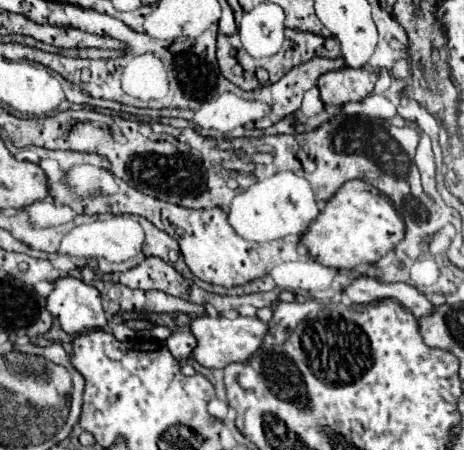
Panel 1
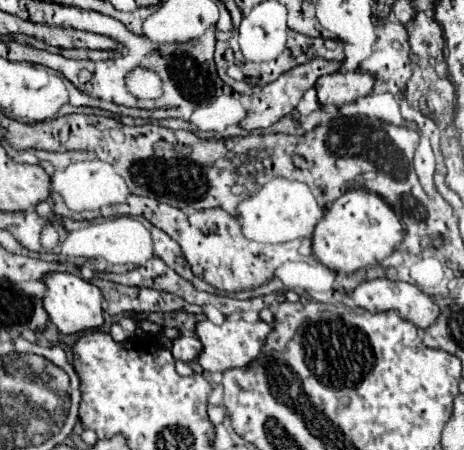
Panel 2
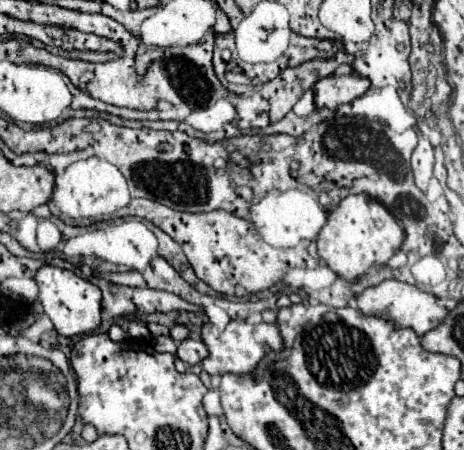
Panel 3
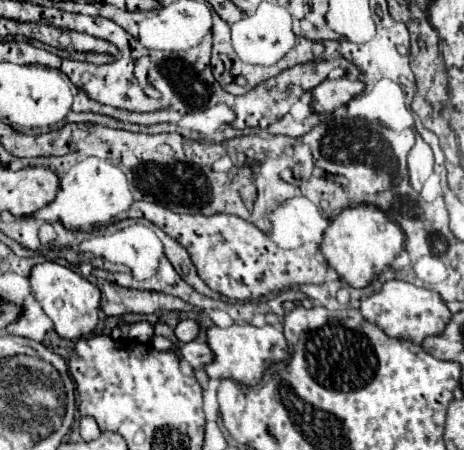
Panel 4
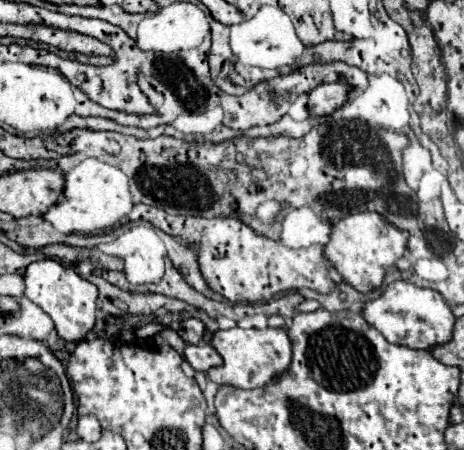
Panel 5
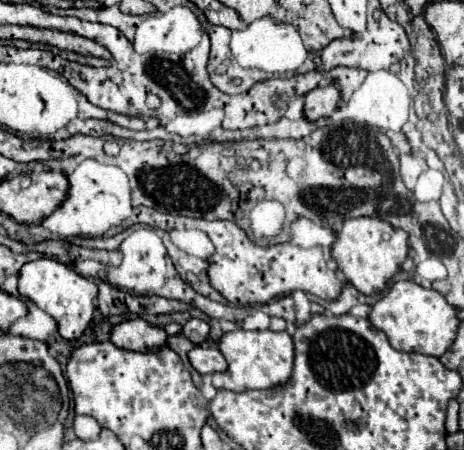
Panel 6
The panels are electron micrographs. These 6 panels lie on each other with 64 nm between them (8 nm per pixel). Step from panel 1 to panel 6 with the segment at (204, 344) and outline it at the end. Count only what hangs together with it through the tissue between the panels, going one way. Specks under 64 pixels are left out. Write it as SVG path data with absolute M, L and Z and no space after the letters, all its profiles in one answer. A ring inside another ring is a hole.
M234 330L222 334L218 340L218 350L228 362L228 370L214 372L212 384L216 388L228 388L232 392L244 392L244 390L264 390L276 384L282 384L292 374L292 362L294 362L294 344L292 336L288 332L272 332L272 330Z

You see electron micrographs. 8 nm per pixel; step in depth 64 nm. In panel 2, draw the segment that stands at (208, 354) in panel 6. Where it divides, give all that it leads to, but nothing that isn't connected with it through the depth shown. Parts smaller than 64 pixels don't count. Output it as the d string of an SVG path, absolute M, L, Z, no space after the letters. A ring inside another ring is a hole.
M178 336L172 340L172 356L182 362L196 360L196 352L200 352L200 340L196 336Z

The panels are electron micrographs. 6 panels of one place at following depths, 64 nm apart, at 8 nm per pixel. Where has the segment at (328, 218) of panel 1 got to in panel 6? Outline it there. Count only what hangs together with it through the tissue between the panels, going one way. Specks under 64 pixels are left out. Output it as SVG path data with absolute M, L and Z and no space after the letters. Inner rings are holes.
M370 216L344 220L342 230L336 232L336 242L330 248L330 256L338 264L338 270L342 270L346 280L366 296L384 290L386 280L400 270L400 264L404 262L406 254L408 254L408 232L394 228L392 224L384 224L384 220L380 218Z

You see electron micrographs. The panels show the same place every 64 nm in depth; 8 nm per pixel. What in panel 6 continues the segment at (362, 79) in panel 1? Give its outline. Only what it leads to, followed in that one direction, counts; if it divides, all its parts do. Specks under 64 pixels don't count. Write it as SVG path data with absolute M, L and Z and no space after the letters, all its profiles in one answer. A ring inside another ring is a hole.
M324 86L324 88L314 88L312 92L306 94L306 104L304 104L304 114L308 120L318 120L318 118L324 118L324 116L330 116L338 102L340 102L342 94L336 86Z

